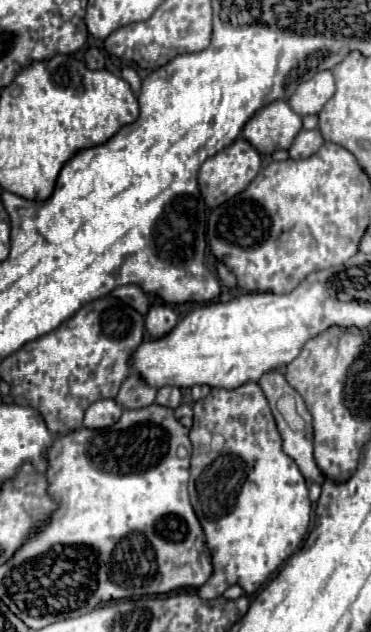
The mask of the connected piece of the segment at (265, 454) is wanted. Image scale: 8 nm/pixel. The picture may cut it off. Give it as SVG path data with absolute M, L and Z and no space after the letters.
M248 383L238 389L214 387L208 397L196 401L190 441L194 451L188 493L204 529L206 547L212 553L214 565L210 579L198 587L198 593L204 599L214 599L220 597L230 585L240 585L246 595L252 595L290 555L300 549L308 533L312 503L308 499L306 479L292 457L282 451L282 441L272 411L256 383Z

